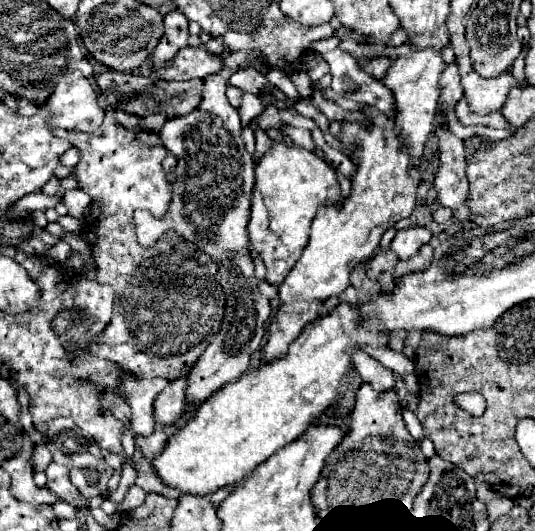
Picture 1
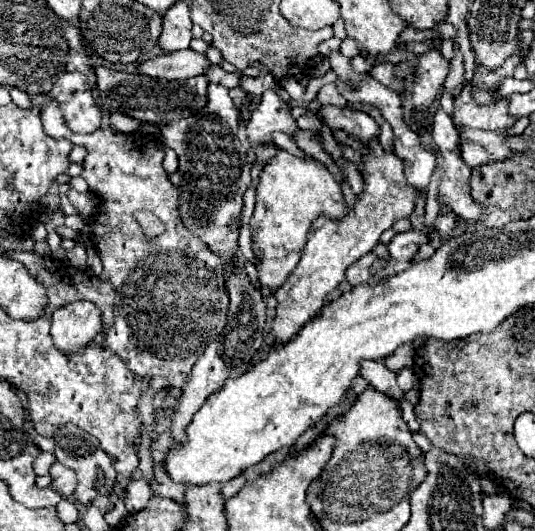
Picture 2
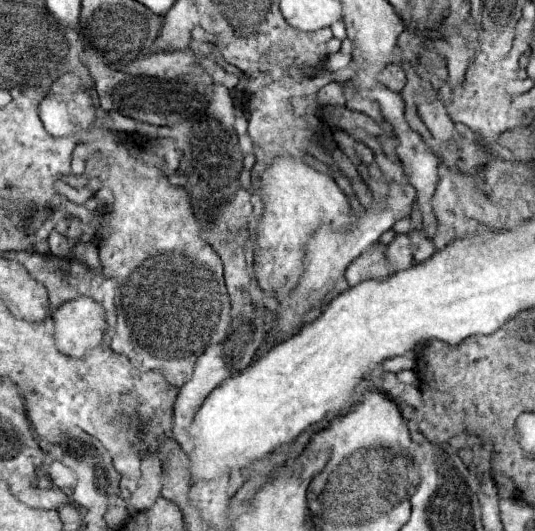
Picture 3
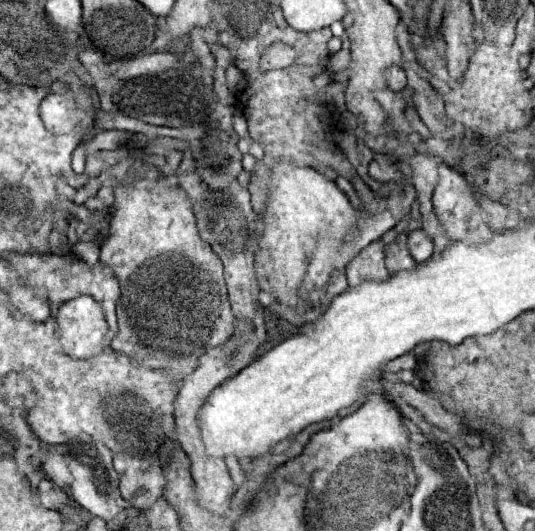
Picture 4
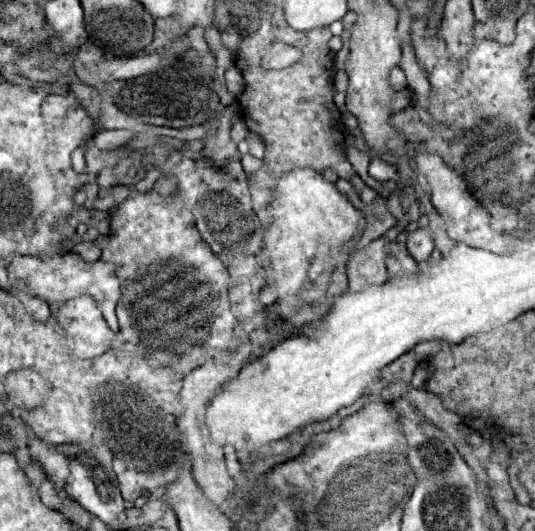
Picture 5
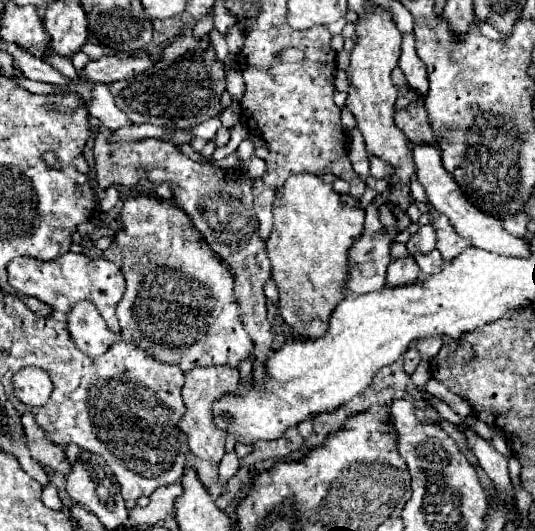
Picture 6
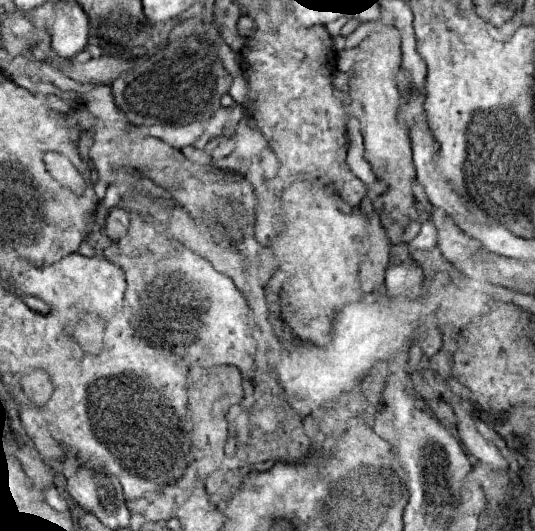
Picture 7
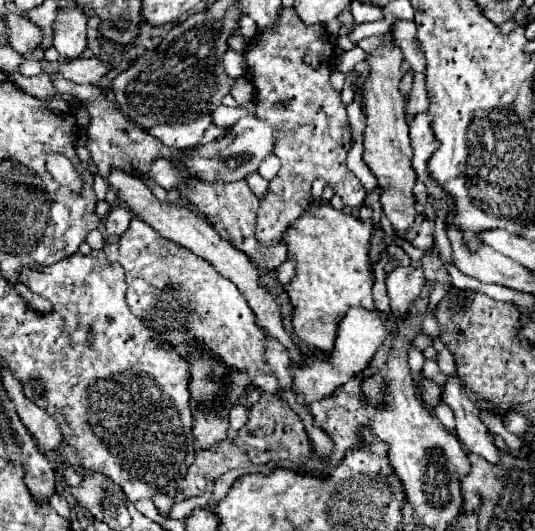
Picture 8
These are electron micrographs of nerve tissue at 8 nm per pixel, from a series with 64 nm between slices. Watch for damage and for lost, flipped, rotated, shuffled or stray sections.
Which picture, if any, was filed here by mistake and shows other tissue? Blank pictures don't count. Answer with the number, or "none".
none

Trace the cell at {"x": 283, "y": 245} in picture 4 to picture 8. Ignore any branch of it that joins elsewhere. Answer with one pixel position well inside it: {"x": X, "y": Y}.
{"x": 334, "y": 274}

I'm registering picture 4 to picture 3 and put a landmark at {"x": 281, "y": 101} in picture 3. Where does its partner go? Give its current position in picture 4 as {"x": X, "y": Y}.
{"x": 281, "y": 101}

